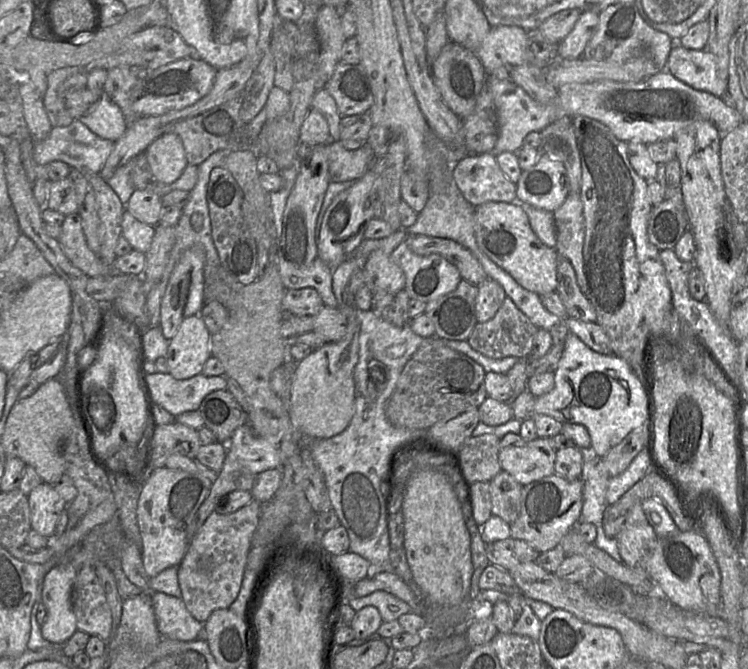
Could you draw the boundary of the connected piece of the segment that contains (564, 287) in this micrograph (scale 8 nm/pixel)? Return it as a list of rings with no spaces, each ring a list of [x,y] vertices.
[[[558,254],[557,259],[557,286],[555,292],[565,306],[568,317],[585,322],[597,321],[595,308],[578,285],[573,265],[560,254]]]

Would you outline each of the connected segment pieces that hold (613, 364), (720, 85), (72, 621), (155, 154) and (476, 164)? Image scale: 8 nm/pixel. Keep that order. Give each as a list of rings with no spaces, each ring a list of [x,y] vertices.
[[[570,331],[566,337],[563,354],[554,371],[554,387],[547,394],[535,398],[533,413],[534,415],[551,416],[562,423],[582,424],[589,431],[592,450],[598,456],[603,456],[619,444],[632,430],[645,424],[646,403],[647,399],[642,382],[624,359],[592,350]]]
[[[682,45],[674,46],[668,57],[667,70],[690,87],[723,97],[732,105],[732,99],[727,91],[728,81],[718,76],[715,56],[708,50],[694,50]]]
[[[67,562],[58,564],[44,577],[41,595],[47,615],[41,624],[41,634],[52,644],[63,644],[77,630],[76,616],[71,603],[72,586],[77,573],[78,570],[70,562]]]
[[[173,132],[153,140],[145,153],[152,173],[165,184],[174,182],[188,163],[181,138]]]
[[[471,153],[453,164],[453,177],[464,198],[474,207],[485,202],[512,203],[517,198],[516,183],[511,182],[500,169],[493,153]]]

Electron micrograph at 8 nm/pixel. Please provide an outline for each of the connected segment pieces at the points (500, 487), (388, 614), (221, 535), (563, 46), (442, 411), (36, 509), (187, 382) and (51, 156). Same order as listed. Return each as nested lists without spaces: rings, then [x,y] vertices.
[[[506,471],[499,472],[489,483],[492,514],[510,525],[519,516],[523,486]]]
[[[377,590],[371,594],[349,600],[348,604],[357,612],[366,606],[375,607],[383,622],[397,621],[403,614],[412,612],[411,607],[393,594]]]
[[[252,499],[231,514],[222,515],[213,511],[192,537],[178,566],[178,583],[187,610],[202,624],[213,611],[227,609],[239,594],[251,540],[258,525],[260,504]]]
[[[582,12],[571,32],[558,43],[559,57],[564,59],[580,58],[595,32],[598,21],[599,12]]]
[[[437,336],[424,338],[419,348],[405,364],[395,391],[386,405],[389,422],[406,429],[427,429],[437,423],[448,421],[459,414],[479,407],[488,398],[484,385],[486,371],[467,355],[446,346]]]
[[[42,483],[28,495],[31,529],[48,538],[55,533],[60,514],[66,511],[66,502],[50,483]]]
[[[143,366],[138,367],[143,371],[142,381],[149,404],[157,404],[175,417],[186,411],[198,410],[201,402],[209,393],[228,389],[225,376],[198,374],[191,378],[178,380],[170,373],[147,373]]]
[[[74,120],[68,126],[52,127],[46,139],[35,142],[33,159],[40,166],[57,160],[66,163],[69,167],[100,174],[113,148],[114,142],[97,136],[82,122]]]

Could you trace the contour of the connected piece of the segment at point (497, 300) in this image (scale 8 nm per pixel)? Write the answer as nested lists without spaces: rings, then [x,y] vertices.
[[[491,277],[477,284],[478,293],[475,299],[475,314],[479,323],[494,317],[507,297],[503,286]]]

